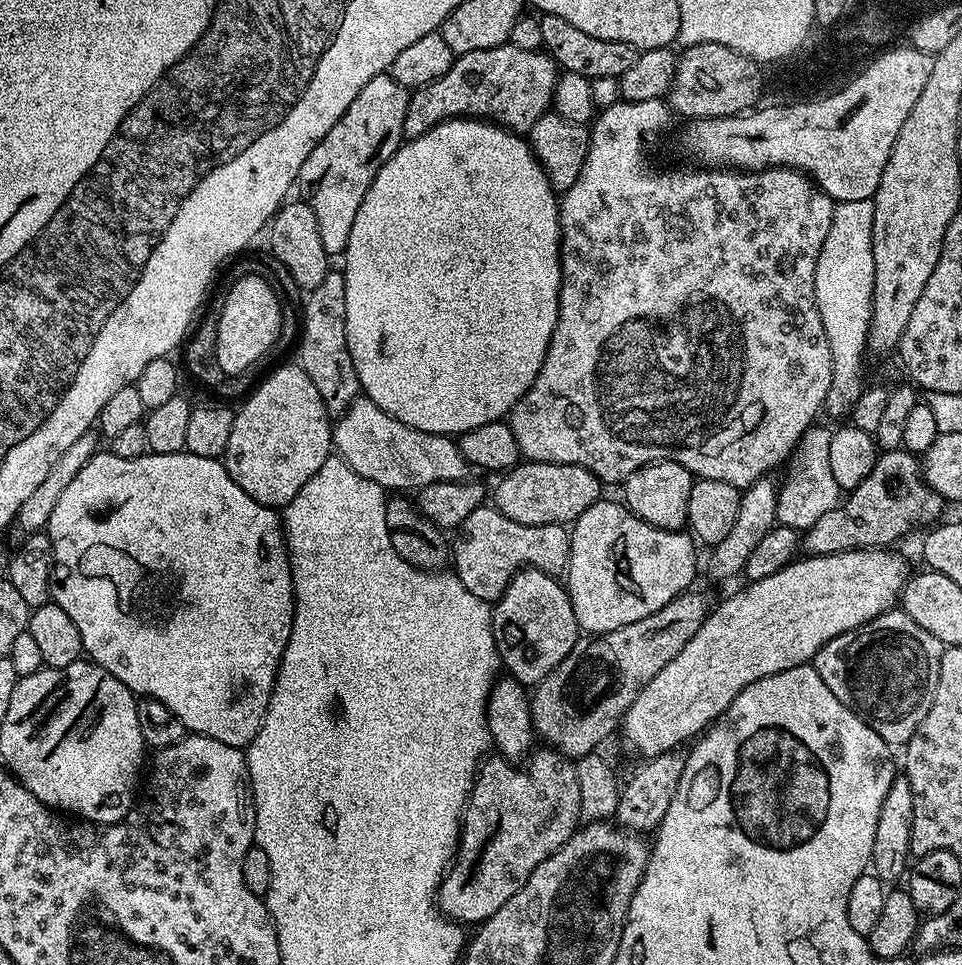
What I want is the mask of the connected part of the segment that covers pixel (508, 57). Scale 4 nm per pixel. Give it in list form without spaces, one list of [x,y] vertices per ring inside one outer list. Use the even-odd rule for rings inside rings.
[[[509,42],[486,50],[459,53],[442,78],[409,95],[405,137],[413,140],[434,126],[457,118],[487,118],[517,134],[531,133],[534,122],[552,108],[557,79],[558,65],[543,50],[522,50]]]

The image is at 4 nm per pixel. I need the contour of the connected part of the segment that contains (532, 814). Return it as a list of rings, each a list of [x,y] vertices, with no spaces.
[[[540,746],[520,767],[503,758],[495,759],[485,759],[476,773],[476,780],[472,784],[472,792],[468,795],[460,822],[456,854],[436,893],[436,902],[441,913],[449,921],[461,926],[479,925],[489,920],[498,910],[502,910],[505,902],[518,894],[533,870],[546,862],[550,854],[560,849],[581,823],[578,779],[575,763],[569,757],[563,756],[554,748]]]

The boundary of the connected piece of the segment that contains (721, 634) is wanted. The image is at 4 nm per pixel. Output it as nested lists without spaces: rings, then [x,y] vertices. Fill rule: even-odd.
[[[887,547],[855,548],[829,556],[805,555],[804,560],[793,559],[782,570],[770,574],[770,578],[753,580],[744,586],[748,588],[734,593],[717,608],[715,605],[702,622],[698,634],[694,634],[694,638],[690,638],[690,642],[686,642],[686,646],[682,646],[682,650],[678,650],[678,654],[674,654],[674,658],[654,674],[654,678],[650,678],[648,685],[628,707],[622,721],[625,742],[640,758],[679,749],[713,724],[728,709],[730,702],[746,690],[746,686],[782,670],[815,661],[818,650],[822,650],[826,642],[889,611],[899,601],[910,575],[907,562],[892,551],[896,550]]]

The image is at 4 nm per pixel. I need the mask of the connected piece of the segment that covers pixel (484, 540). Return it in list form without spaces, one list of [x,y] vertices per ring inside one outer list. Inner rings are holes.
[[[481,506],[466,518],[455,533],[450,548],[450,560],[456,576],[477,598],[489,602],[500,599],[506,586],[523,568],[537,568],[543,572],[560,574],[567,569],[570,554],[570,532],[563,524],[526,526],[510,522],[495,507]],[[456,536],[456,540],[455,540]]]

